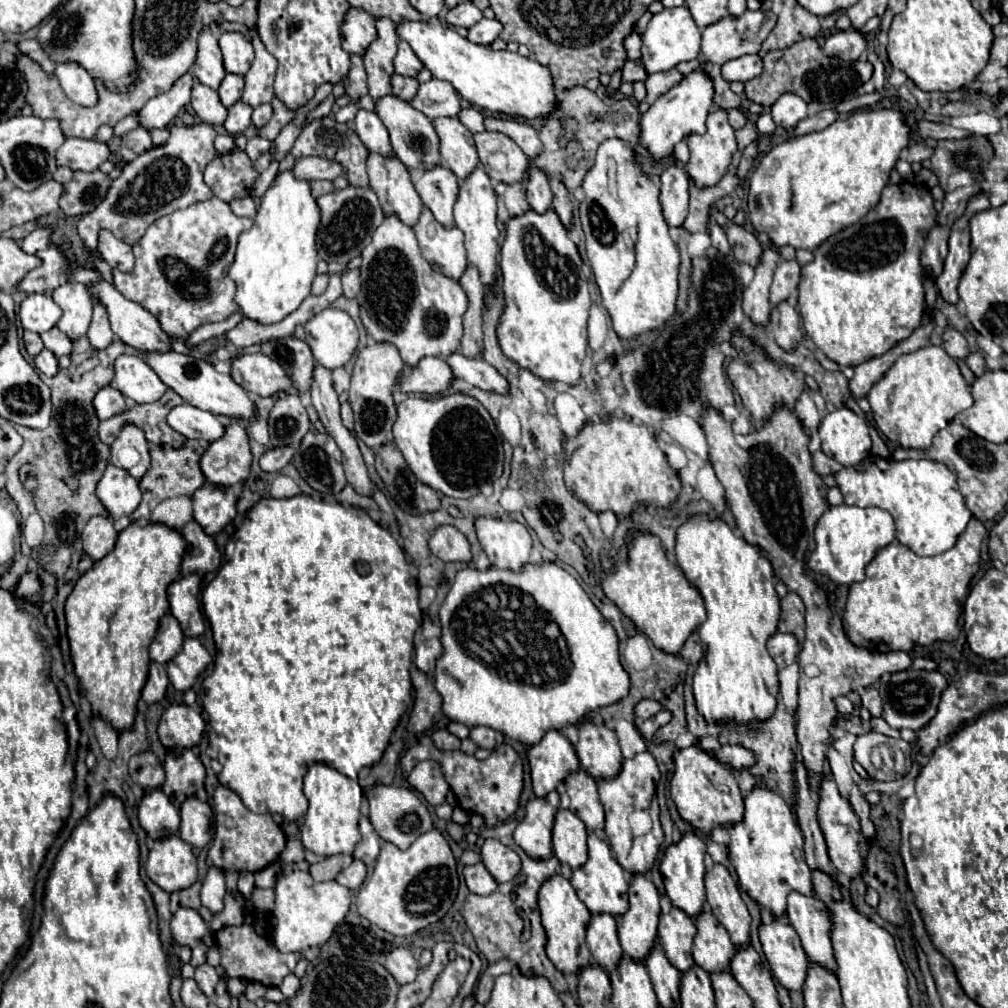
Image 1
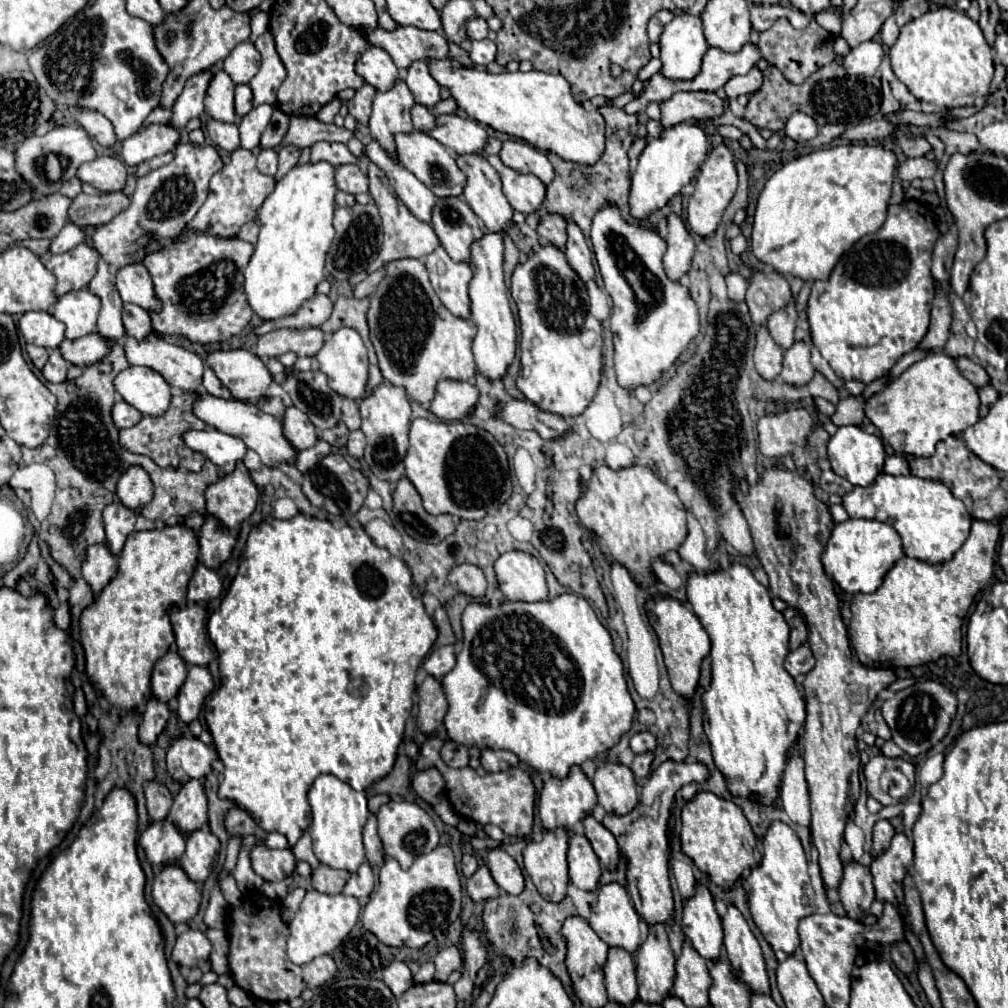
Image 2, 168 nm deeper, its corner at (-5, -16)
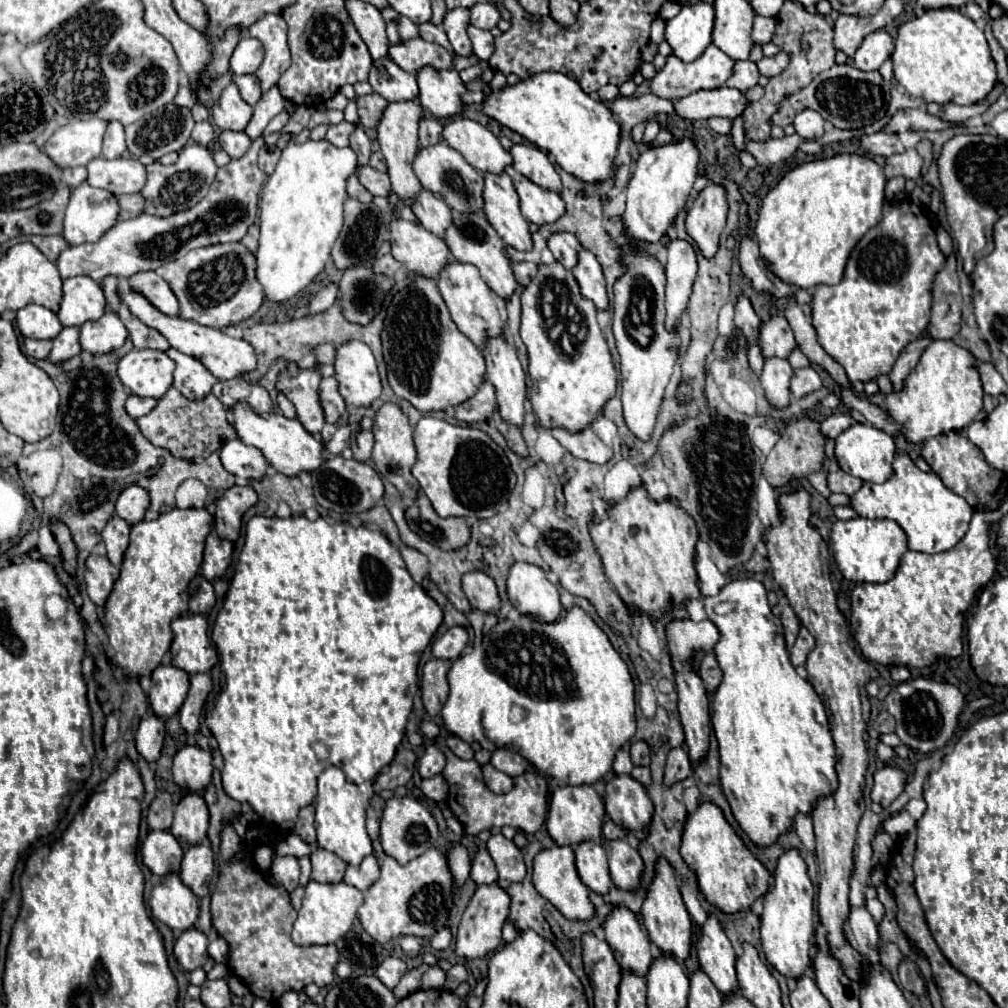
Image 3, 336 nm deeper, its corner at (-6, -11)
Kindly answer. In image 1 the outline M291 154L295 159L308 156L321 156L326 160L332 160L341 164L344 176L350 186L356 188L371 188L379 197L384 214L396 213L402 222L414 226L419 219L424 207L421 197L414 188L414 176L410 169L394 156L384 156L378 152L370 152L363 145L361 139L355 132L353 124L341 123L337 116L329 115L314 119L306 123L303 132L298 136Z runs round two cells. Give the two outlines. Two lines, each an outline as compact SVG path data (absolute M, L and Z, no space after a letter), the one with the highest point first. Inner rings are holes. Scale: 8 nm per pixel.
M329 115L314 119L306 123L303 132L298 136L291 154L295 159L308 156L321 156L326 160L332 160L341 164L344 176L350 186L356 188L369 188L369 178L366 172L366 162L369 157L369 149L363 145L361 139L355 132L353 124L341 123L337 116Z
M370 152L366 162L370 188L379 197L384 214L396 213L402 222L414 226L424 207L414 188L410 169L394 156Z

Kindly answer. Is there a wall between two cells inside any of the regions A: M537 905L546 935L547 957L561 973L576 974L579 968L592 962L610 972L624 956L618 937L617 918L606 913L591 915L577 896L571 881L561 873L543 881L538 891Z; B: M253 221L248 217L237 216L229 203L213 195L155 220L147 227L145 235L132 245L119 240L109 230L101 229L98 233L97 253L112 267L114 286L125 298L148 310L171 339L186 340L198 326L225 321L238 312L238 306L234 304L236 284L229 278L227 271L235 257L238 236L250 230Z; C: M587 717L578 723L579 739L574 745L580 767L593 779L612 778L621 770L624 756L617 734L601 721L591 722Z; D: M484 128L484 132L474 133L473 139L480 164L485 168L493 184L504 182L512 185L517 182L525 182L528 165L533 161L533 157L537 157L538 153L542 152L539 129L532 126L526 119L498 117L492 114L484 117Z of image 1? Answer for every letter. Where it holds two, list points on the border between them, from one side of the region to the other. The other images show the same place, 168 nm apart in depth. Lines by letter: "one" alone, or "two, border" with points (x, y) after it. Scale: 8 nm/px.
A: two, border (592, 915), (585, 926), (584, 941), (593, 961)
B: two, border (132, 245), (134, 257), (132, 267), (127, 271), (122, 271), (117, 267), (112, 268)
C: one
D: two, border (485, 129), (504, 133), (530, 161)

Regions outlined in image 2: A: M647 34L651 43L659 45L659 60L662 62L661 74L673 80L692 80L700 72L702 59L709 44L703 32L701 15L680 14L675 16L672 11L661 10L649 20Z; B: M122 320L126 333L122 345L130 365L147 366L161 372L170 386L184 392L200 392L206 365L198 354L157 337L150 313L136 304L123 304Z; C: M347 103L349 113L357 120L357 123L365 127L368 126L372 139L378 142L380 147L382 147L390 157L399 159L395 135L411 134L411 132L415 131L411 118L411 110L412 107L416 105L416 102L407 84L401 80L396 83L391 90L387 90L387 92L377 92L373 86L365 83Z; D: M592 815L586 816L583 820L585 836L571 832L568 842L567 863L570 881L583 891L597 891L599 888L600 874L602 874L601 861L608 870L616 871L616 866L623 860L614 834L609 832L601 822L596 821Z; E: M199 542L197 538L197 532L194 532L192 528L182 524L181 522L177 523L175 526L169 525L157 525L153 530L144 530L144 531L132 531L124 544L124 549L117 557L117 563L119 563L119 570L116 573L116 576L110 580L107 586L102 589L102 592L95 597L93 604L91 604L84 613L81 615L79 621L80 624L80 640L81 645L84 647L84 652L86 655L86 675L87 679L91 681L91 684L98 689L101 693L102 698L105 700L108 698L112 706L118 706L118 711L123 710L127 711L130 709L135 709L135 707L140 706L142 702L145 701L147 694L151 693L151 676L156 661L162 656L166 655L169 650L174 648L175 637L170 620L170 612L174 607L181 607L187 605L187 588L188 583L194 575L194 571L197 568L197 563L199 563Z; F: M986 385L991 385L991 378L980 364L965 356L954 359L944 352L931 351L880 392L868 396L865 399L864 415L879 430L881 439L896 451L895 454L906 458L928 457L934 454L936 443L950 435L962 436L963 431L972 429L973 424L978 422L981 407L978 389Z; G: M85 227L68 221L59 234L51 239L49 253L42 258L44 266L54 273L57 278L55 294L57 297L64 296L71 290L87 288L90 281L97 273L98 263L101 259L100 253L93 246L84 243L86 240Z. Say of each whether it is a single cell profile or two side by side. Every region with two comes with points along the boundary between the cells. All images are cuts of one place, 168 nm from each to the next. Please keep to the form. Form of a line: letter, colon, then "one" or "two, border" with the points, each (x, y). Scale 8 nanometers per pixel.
A: two, border (674, 15), (663, 28), (658, 43)
B: two, border (155, 334), (151, 334), (141, 340), (137, 340), (130, 335), (126, 336)
C: two, border (376, 91), (372, 100), (368, 125)
D: two, border (585, 836), (592, 849), (600, 861)
E: one
F: two, border (956, 359), (958, 369), (978, 388)
G: two, border (83, 243), (61, 253), (49, 253)

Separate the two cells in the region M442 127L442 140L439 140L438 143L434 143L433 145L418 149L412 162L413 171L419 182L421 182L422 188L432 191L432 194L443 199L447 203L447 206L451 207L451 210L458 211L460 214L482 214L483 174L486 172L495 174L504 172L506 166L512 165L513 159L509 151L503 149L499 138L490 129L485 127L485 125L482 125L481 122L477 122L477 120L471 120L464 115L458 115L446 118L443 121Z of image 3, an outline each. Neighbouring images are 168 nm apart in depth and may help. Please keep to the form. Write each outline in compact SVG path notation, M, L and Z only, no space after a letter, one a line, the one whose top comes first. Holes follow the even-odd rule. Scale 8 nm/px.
M458 115L450 118L446 118L442 124L442 140L444 140L449 147L455 149L455 151L461 153L465 161L472 165L477 171L482 174L495 173L499 174L504 172L504 168L508 165L512 165L512 157L509 151L503 149L499 138L497 138L490 129L482 125L477 120L471 120L464 115Z
M444 140L427 147L420 147L413 159L412 168L422 188L432 191L432 194L443 199L451 210L458 211L460 214L483 213L482 172L469 165L463 155L449 147Z

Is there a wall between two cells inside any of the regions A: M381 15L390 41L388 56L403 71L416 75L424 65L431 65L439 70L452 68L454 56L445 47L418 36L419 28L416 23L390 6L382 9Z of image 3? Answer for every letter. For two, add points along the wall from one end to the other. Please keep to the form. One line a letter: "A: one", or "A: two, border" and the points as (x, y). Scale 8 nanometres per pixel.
A: two, border (417, 36), (415, 35), (403, 41), (390, 44)

